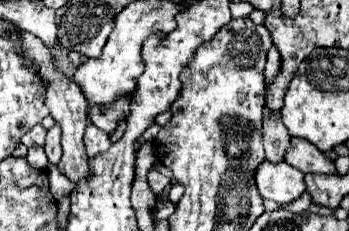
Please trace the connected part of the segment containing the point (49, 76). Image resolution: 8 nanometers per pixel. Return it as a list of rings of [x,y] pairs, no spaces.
[[[21,32],[21,46],[23,46],[23,56],[37,66],[37,70],[41,72],[43,80],[47,82],[47,94],[45,94],[45,104],[51,110],[53,120],[61,126],[63,130],[63,158],[59,162],[59,170],[61,174],[65,174],[73,184],[85,180],[85,176],[89,176],[89,164],[87,164],[87,154],[85,154],[85,146],[83,146],[83,132],[87,122],[87,100],[81,92],[81,88],[77,88],[77,84],[73,80],[69,80],[55,64],[53,58],[47,50],[45,44],[41,44],[41,40],[29,32]]]

